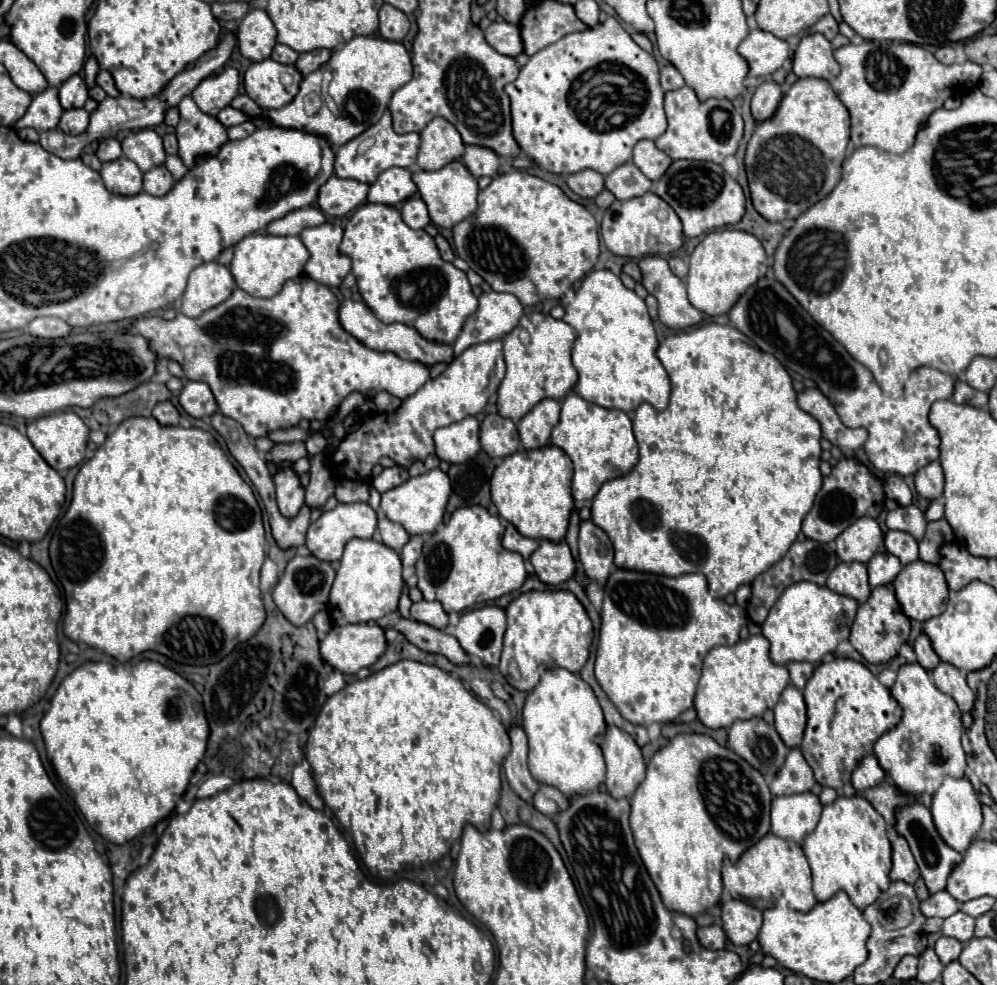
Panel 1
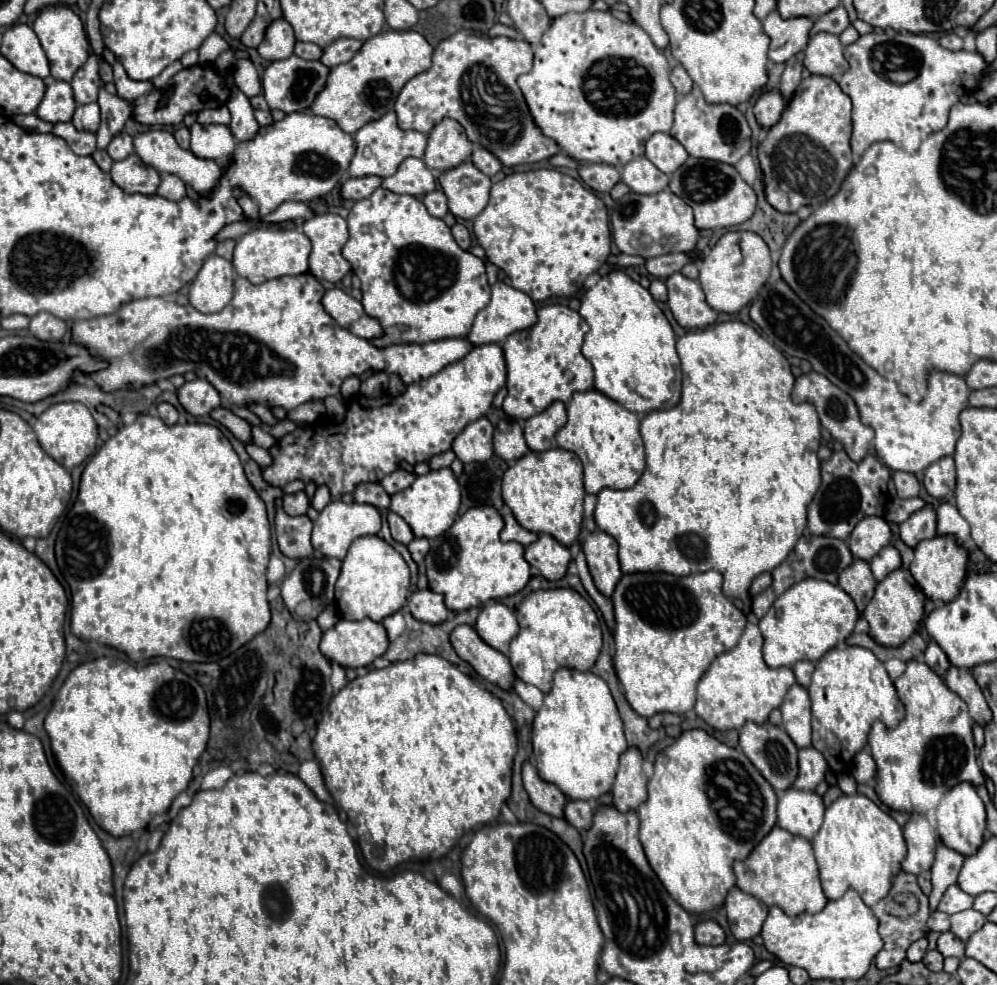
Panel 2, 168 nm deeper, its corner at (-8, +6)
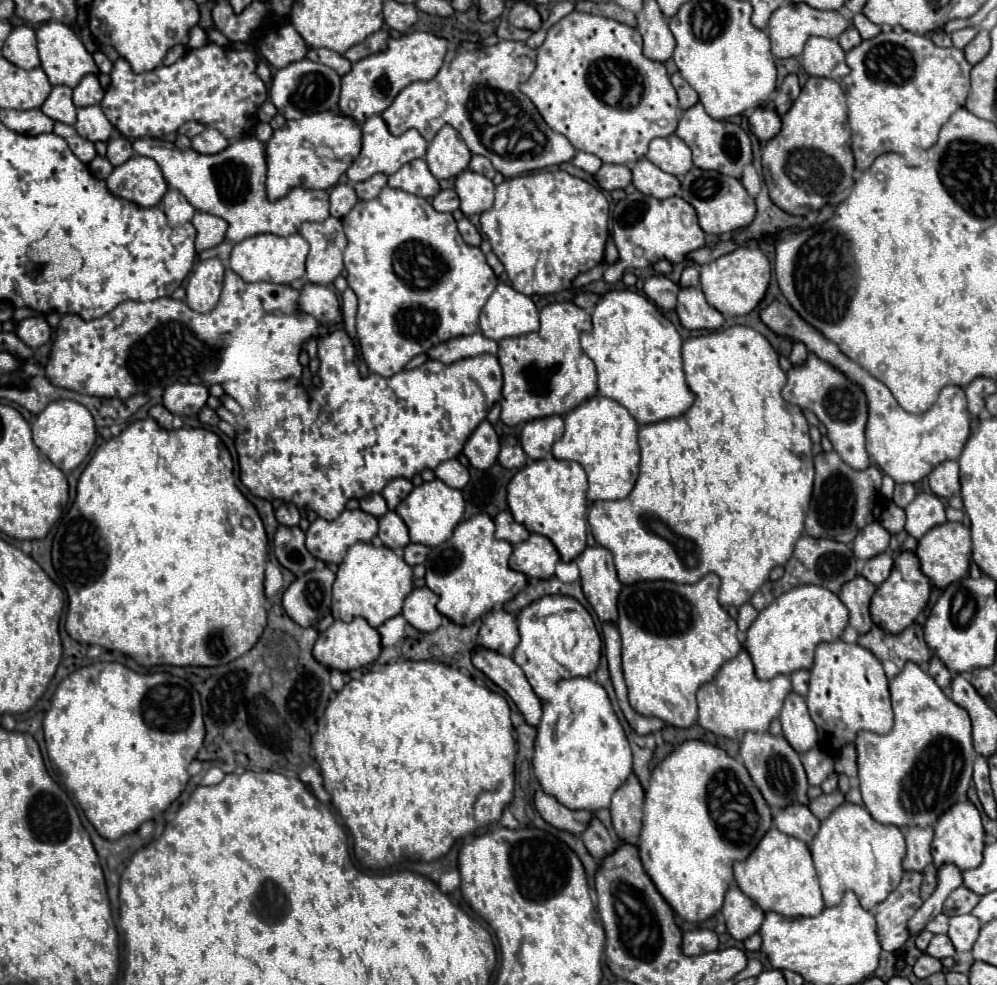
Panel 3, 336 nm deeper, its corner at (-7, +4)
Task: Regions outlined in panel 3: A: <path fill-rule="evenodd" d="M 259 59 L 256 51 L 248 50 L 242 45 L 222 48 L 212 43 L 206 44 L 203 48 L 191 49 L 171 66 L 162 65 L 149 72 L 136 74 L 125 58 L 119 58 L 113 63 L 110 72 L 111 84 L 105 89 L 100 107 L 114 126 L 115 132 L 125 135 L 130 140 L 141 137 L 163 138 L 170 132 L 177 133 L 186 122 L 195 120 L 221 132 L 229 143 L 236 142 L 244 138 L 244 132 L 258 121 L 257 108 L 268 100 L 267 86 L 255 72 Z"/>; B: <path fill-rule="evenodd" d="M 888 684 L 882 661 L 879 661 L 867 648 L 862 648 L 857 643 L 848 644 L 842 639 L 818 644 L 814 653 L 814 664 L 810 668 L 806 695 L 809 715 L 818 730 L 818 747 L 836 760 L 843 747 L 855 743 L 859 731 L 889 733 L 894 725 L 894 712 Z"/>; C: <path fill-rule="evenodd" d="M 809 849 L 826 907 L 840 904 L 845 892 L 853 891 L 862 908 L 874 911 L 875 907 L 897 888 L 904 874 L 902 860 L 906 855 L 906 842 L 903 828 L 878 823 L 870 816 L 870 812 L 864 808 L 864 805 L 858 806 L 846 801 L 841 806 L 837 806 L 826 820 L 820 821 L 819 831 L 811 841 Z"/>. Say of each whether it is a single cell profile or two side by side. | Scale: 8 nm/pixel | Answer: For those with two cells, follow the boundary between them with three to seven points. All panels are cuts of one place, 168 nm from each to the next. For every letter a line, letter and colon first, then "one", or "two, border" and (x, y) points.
A: one
B: one
C: one

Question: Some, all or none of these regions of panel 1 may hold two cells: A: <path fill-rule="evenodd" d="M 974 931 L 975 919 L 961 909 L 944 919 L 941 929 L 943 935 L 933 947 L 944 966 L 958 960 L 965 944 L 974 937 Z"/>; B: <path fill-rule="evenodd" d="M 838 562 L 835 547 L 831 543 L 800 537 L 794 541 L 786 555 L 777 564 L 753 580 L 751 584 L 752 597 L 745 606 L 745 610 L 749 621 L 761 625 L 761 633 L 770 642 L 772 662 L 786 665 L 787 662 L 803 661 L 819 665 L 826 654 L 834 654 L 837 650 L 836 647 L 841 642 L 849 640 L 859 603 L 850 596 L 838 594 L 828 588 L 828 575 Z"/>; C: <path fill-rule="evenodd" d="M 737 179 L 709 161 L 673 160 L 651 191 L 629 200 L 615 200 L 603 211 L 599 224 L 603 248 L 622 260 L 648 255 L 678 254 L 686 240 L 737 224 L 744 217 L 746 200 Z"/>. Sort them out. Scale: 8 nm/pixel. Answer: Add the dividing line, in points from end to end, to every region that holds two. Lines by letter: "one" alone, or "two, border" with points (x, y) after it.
A: two, border (942, 935), (955, 937), (964, 944)
B: two, border (826, 585), (819, 585), (807, 580), (795, 581), (790, 584), (775, 600), (761, 625)
C: two, border (651, 191), (659, 195), (677, 215), (681, 224), (682, 234), (686, 239)

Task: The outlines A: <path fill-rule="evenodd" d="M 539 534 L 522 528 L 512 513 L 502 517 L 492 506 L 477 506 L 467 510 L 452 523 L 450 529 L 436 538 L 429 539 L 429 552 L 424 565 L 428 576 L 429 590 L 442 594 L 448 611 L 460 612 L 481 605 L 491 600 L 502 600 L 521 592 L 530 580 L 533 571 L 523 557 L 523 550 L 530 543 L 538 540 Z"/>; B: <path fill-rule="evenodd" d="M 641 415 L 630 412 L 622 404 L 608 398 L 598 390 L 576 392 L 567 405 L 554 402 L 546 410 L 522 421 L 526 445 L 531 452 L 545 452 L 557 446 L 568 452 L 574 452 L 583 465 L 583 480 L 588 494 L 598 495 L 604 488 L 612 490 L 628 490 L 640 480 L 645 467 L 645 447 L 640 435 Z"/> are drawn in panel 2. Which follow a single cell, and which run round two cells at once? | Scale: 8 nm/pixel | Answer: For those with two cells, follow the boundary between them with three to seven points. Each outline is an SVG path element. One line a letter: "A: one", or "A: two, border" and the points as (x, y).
A: two, border (503, 517), (499, 537), (503, 541), (516, 541), (524, 547)
B: two, border (567, 405), (566, 421), (554, 437), (556, 445)

